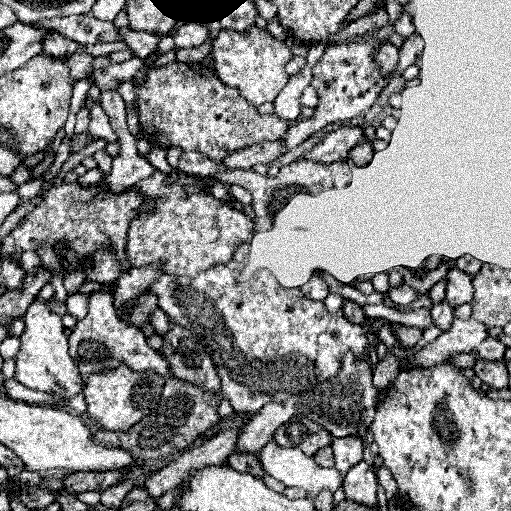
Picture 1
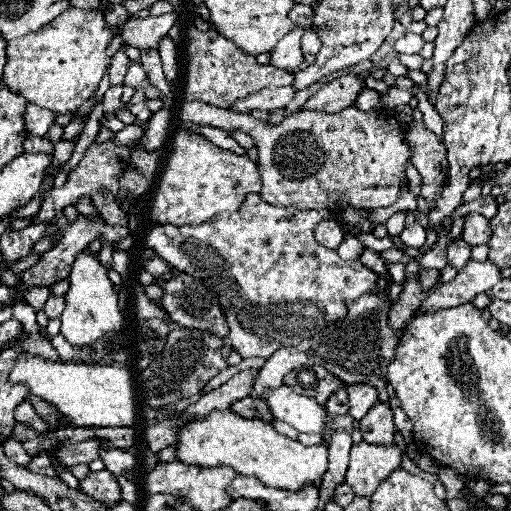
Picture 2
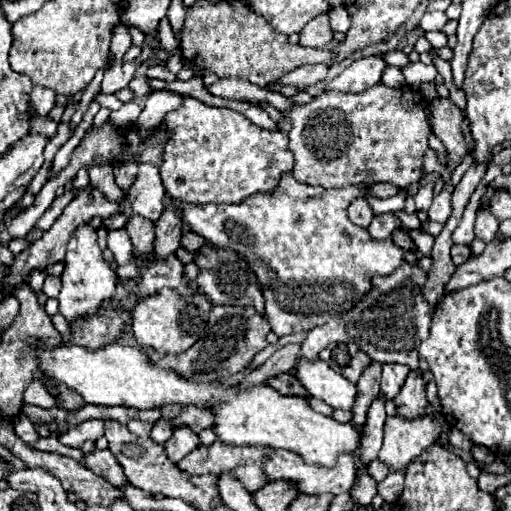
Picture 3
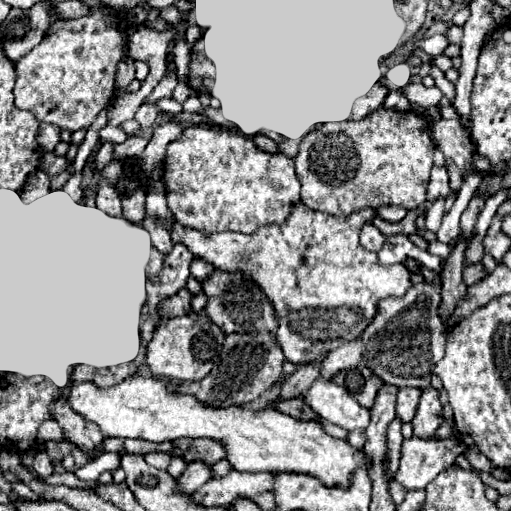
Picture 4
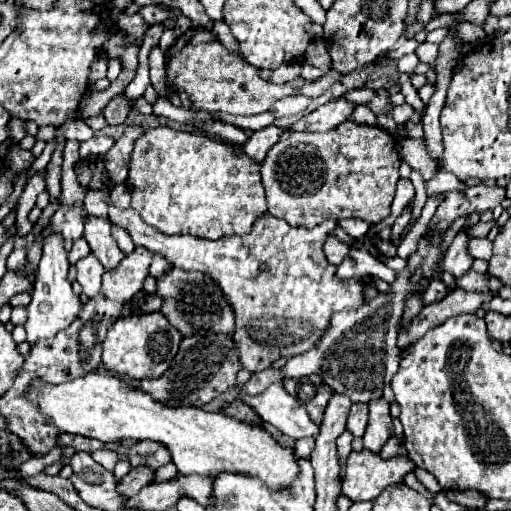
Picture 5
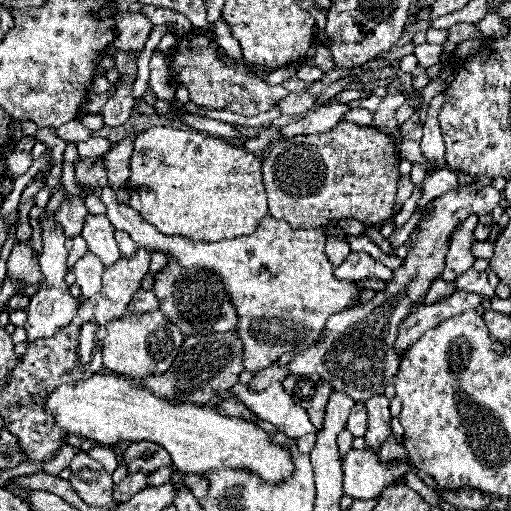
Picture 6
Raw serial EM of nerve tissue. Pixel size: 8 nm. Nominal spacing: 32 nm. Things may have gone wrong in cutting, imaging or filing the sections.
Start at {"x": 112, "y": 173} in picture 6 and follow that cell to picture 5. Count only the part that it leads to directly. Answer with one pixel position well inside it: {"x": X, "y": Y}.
{"x": 117, "y": 160}

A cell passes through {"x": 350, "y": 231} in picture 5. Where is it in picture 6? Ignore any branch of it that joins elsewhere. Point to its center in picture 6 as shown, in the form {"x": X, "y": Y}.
{"x": 354, "y": 228}

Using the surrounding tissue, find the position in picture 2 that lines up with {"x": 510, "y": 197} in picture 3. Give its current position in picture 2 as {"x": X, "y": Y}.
{"x": 485, "y": 221}

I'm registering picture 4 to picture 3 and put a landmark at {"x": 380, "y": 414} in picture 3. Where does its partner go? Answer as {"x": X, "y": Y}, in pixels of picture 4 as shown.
{"x": 396, "y": 437}

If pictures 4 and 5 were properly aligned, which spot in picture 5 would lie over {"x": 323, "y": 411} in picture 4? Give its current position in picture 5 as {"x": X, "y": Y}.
{"x": 273, "y": 419}

